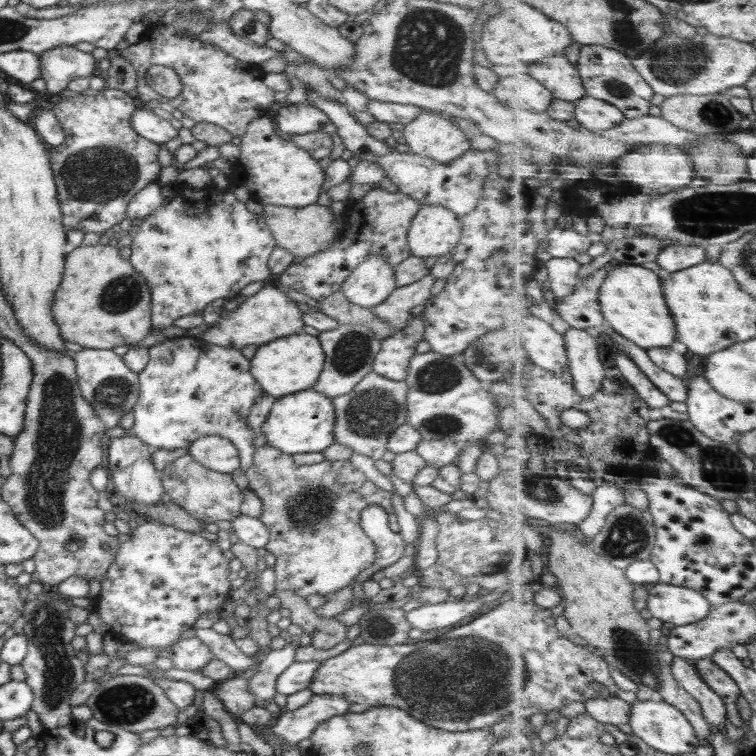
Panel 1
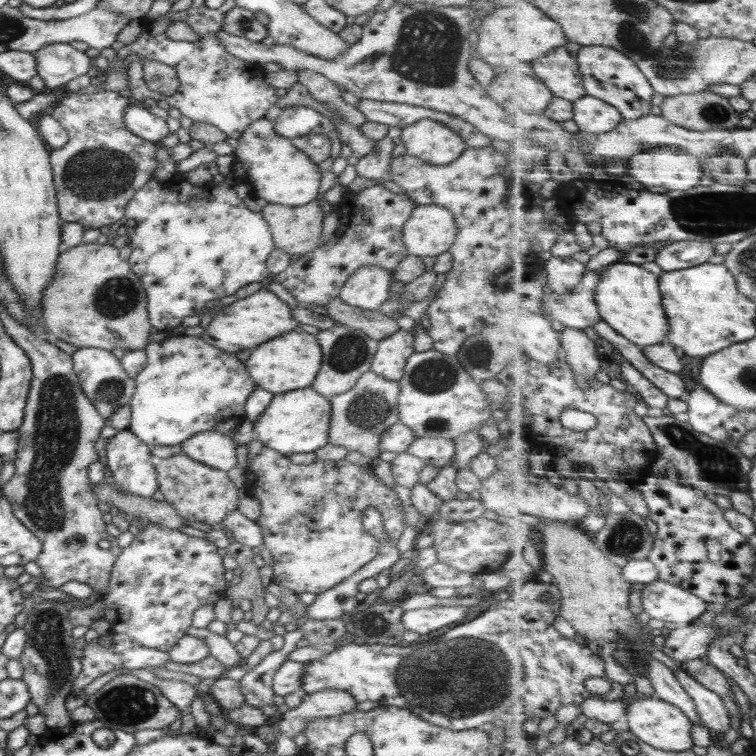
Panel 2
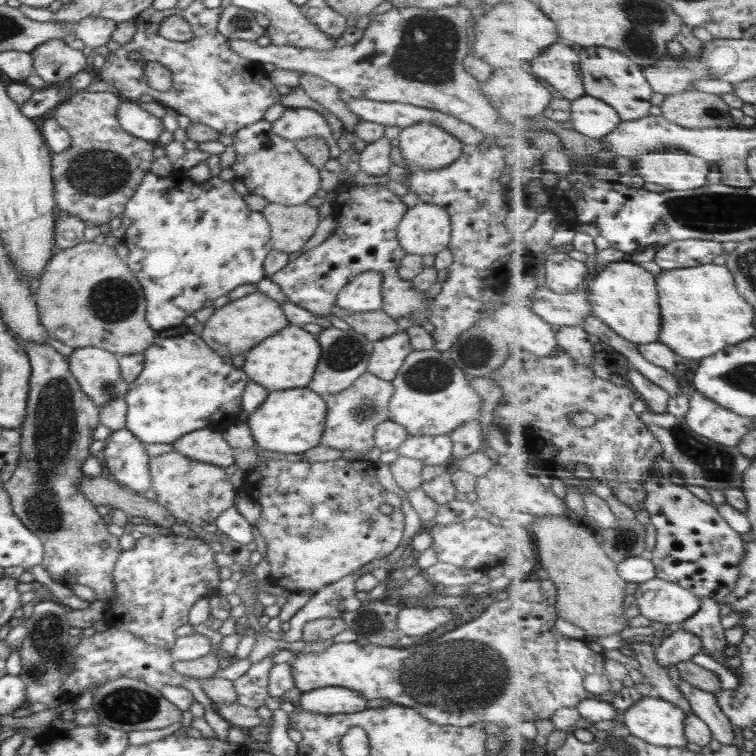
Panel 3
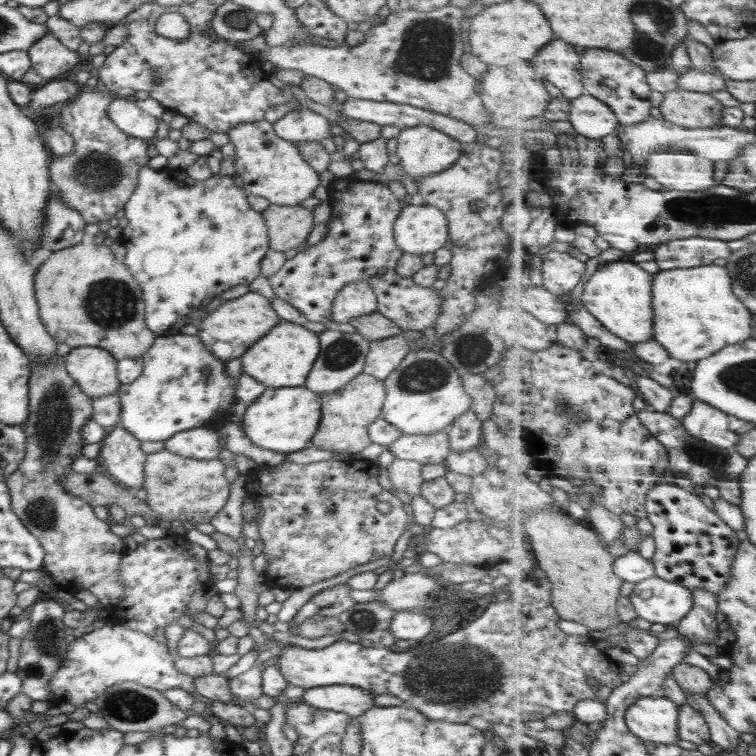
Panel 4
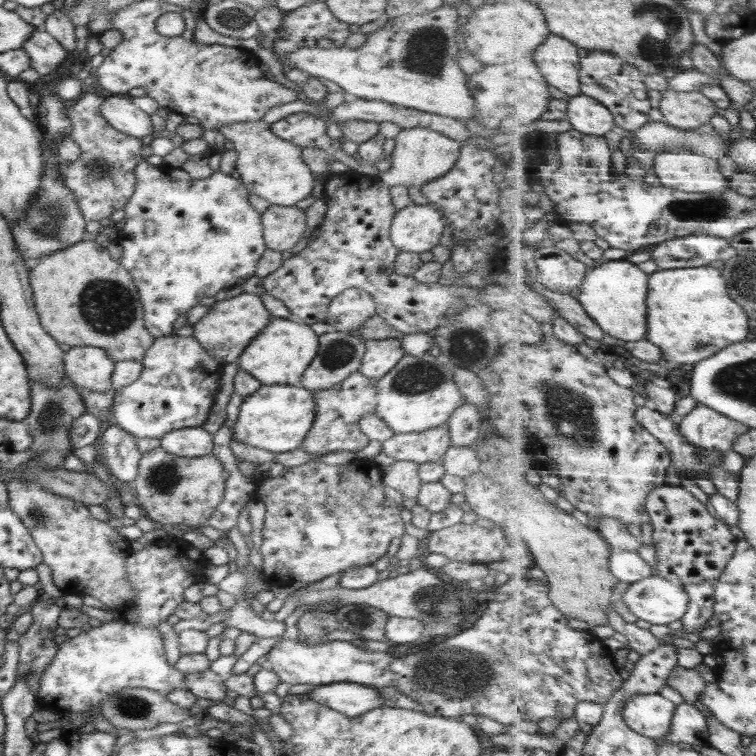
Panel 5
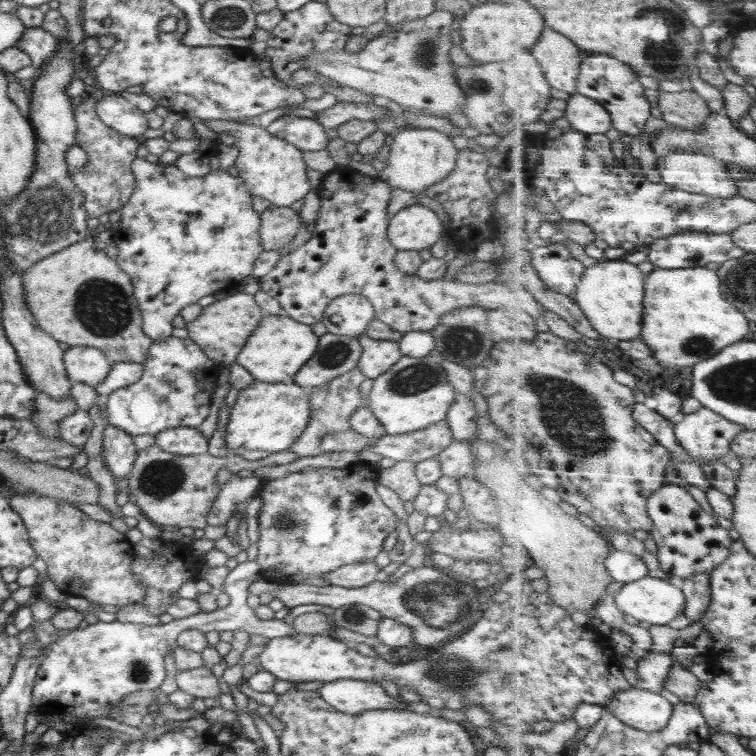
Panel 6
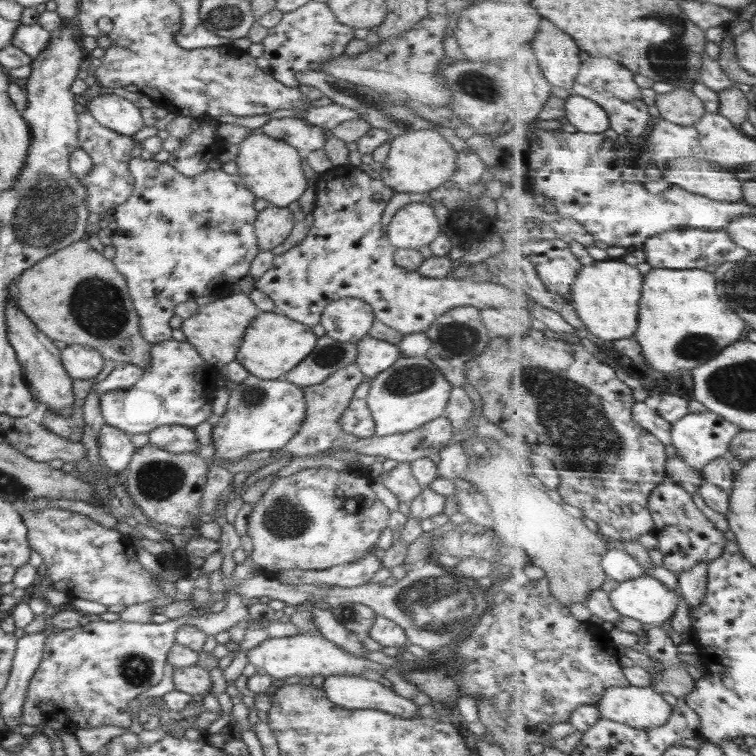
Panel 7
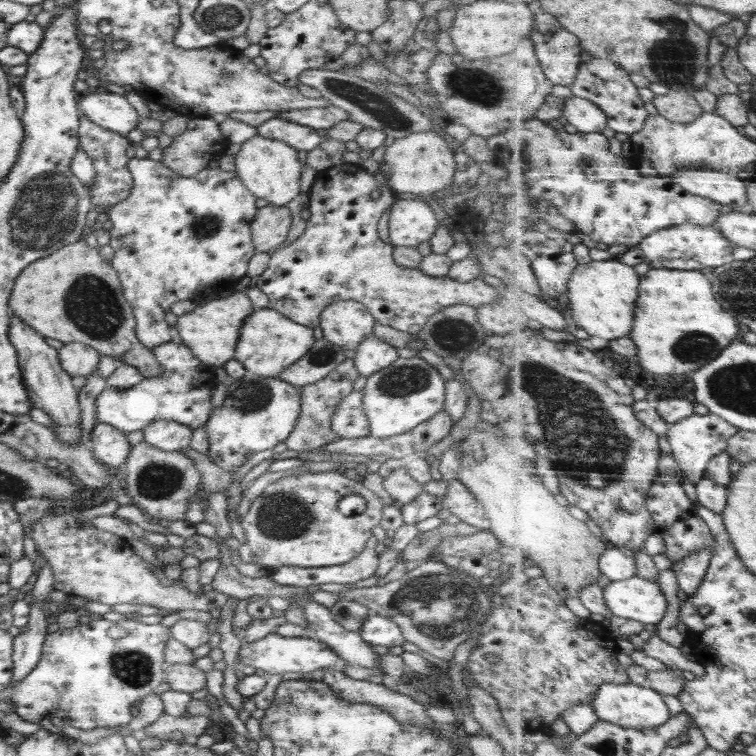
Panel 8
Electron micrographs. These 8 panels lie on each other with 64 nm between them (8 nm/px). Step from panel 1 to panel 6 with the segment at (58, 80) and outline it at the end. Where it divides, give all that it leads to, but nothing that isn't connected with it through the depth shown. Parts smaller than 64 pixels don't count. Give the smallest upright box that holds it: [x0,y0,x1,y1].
[16,27,58,71]

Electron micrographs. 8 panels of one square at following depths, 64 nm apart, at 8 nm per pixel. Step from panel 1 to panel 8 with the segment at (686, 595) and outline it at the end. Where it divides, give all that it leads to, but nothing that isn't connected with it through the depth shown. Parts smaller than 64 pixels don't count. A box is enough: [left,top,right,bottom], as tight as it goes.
[604,575,670,626]

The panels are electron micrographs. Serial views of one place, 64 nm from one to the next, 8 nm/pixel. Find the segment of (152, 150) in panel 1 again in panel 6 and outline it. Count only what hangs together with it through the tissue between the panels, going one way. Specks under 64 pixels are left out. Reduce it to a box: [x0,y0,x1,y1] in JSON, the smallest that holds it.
[69,92,142,218]

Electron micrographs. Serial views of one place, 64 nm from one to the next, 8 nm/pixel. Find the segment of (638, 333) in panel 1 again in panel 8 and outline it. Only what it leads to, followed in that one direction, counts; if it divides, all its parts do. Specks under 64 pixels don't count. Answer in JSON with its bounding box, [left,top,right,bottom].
[568,258,643,341]

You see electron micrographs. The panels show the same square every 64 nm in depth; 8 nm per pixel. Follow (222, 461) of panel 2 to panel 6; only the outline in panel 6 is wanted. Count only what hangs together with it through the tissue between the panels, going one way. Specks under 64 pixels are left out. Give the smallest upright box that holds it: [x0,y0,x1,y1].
[155,427,208,456]

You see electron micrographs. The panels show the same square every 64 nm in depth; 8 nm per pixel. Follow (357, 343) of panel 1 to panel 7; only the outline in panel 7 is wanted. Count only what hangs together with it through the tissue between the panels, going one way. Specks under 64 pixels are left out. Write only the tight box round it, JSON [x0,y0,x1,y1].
[284,335,358,387]

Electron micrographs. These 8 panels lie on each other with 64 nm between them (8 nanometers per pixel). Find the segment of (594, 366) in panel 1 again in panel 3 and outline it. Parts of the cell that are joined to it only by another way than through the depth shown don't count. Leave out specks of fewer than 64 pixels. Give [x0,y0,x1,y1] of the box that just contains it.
[558,326,601,368]

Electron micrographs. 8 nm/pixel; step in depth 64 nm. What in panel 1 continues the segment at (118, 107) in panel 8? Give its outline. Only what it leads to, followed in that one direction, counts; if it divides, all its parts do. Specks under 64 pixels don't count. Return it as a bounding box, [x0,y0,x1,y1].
[130,108,178,146]

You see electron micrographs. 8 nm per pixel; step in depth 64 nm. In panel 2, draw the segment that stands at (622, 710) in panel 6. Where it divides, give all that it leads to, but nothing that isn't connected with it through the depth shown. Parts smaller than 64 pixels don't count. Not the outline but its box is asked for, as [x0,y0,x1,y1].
[626,695,697,752]

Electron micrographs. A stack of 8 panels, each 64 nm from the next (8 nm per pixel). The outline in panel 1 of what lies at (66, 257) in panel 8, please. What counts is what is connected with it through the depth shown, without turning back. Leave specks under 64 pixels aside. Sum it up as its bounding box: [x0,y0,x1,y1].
[52,246,153,350]

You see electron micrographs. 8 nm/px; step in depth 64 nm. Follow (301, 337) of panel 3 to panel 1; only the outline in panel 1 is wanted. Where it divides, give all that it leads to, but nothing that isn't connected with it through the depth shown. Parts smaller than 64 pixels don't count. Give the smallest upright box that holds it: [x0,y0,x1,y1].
[250,332,325,399]

